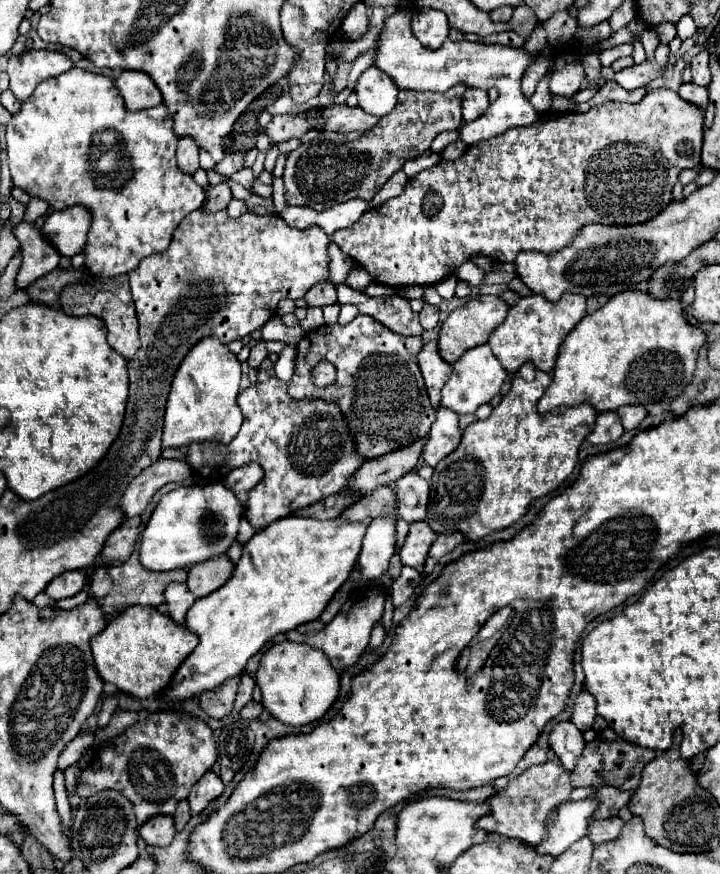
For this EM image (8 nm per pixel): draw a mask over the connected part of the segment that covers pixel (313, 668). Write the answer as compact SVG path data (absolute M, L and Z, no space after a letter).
M289 640L271 646L261 656L255 680L261 688L265 710L273 718L289 726L303 726L319 720L335 702L339 692L339 674L331 668L327 656L307 644L297 644Z

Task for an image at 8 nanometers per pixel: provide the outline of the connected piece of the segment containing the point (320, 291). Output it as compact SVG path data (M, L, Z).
M321 282L319 286L311 288L305 296L309 306L327 306L327 304L335 304L337 302L337 292L335 292L335 284L331 282Z

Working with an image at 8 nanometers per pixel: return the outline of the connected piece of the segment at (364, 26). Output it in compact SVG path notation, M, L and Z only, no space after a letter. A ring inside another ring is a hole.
M363 2L355 4L355 8L345 16L343 20L343 32L347 38L361 38L369 32L369 20L367 20L367 8Z

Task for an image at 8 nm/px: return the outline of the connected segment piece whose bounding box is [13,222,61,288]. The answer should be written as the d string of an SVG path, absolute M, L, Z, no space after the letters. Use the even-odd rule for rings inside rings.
M19 222L13 234L23 248L23 264L15 278L15 284L17 288L27 288L31 282L57 268L61 256L35 224Z

